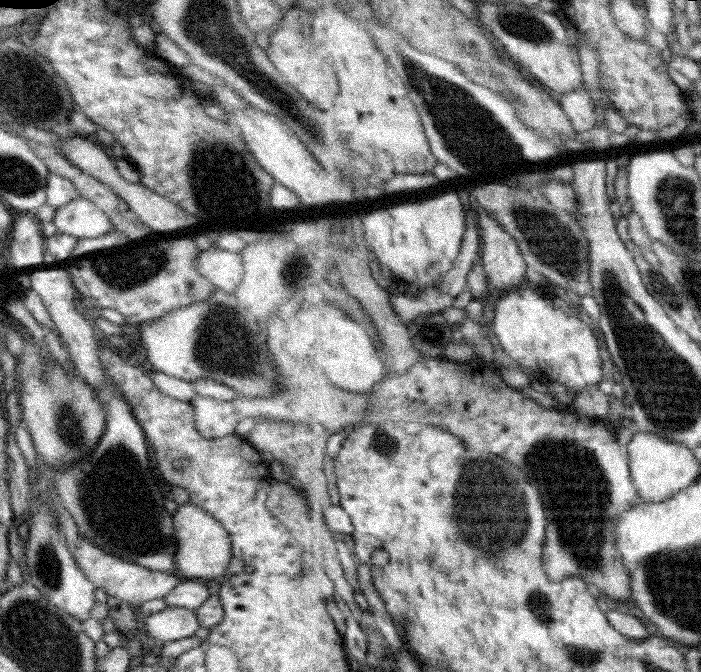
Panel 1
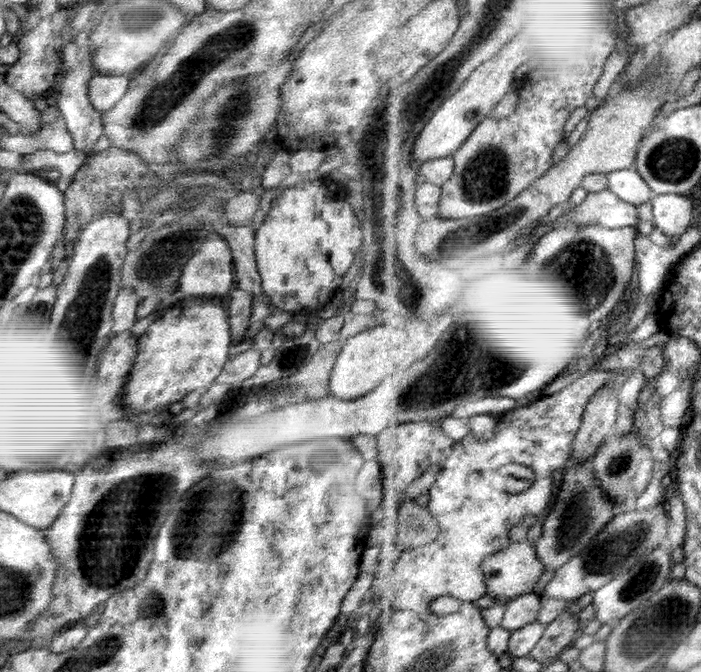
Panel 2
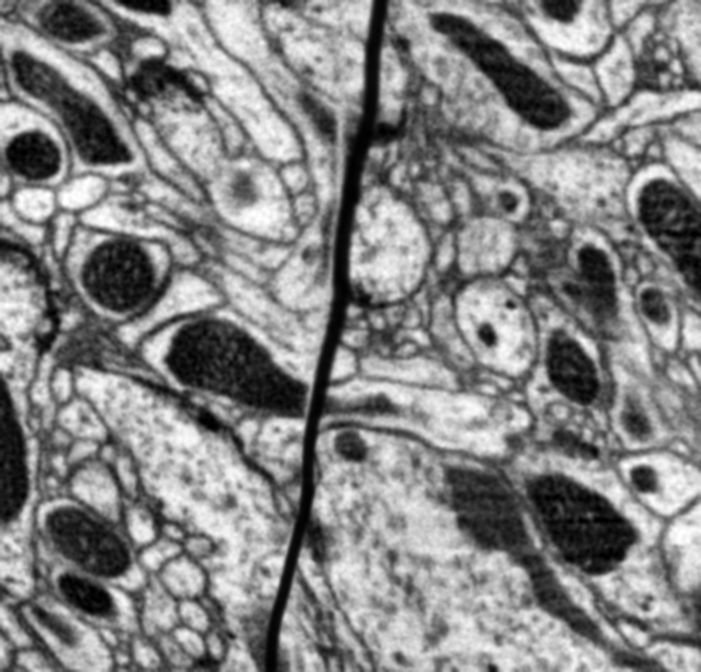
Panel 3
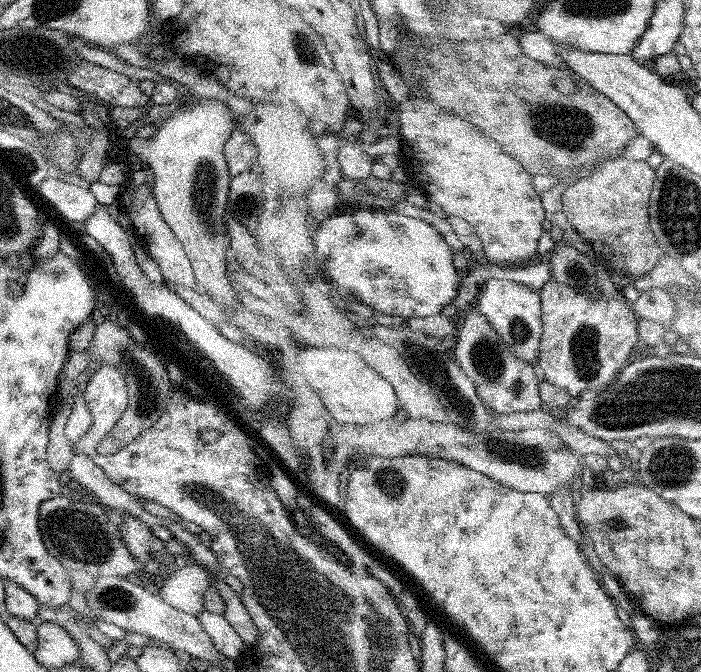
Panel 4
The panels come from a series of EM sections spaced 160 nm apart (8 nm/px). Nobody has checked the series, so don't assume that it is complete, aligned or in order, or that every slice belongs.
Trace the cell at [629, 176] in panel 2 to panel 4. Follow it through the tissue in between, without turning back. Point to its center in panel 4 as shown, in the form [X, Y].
[77, 205]

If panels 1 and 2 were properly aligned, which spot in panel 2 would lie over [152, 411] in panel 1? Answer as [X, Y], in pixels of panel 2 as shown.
[546, 427]

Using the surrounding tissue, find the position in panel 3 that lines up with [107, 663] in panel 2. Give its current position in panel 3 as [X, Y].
[588, 648]

